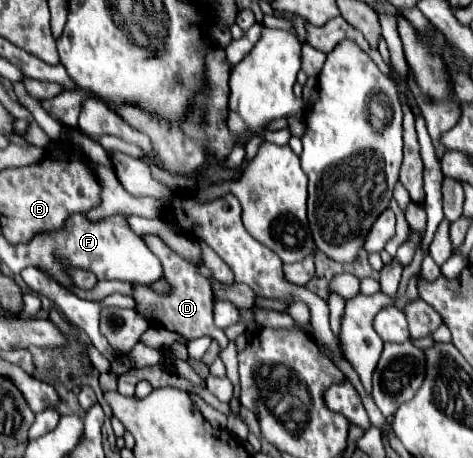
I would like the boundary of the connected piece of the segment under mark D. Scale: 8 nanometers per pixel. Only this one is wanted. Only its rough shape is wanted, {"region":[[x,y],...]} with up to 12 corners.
{"region":[[144,236],[160,256],[172,292],[134,284],[138,312],[192,340],[229,343],[214,326],[208,278],[158,236]]}

